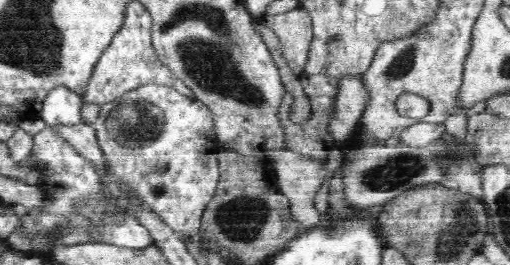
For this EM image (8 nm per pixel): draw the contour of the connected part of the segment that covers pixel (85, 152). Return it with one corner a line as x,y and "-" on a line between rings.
88,122
85,124
72,124
71,126
57,124
53,129
65,142
73,147
77,154
86,158
99,174
102,175
107,172
107,161
103,157
101,147
99,147
93,125
89,125

